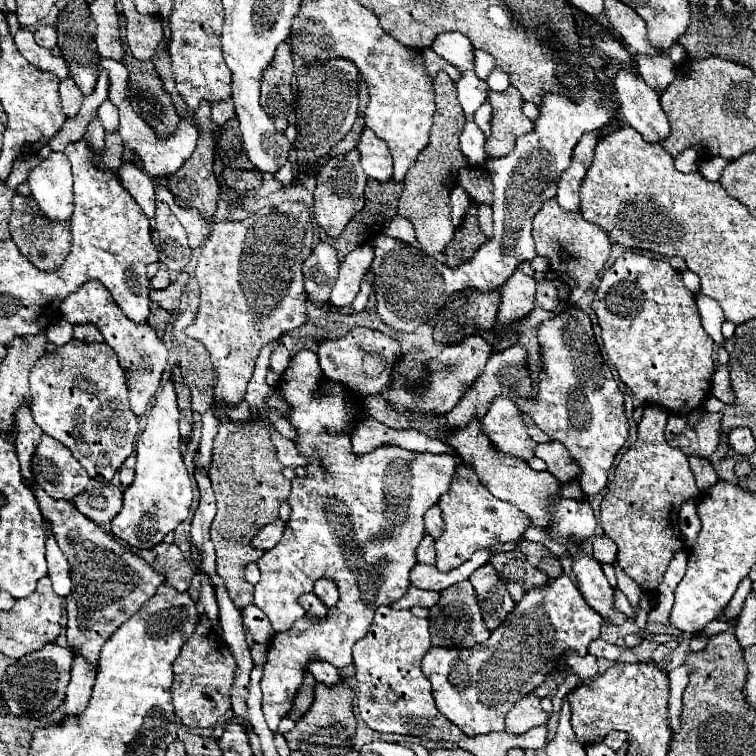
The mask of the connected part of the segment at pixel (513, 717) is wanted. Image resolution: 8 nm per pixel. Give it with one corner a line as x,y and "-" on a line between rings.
537,693
525,695
507,715
507,731
509,733
525,733
531,727
545,725
547,713
539,707
541,697

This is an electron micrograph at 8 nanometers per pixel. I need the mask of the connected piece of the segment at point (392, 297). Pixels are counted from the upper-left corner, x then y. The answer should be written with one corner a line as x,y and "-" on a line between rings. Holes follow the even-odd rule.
597,71
597,79
603,85
603,93
597,93
593,87
589,87
581,103
571,103
565,95
559,93
545,93
539,103
539,115
533,121
533,131
519,137
515,149
509,155
489,159
485,163
495,187
495,201
491,205
493,237
485,241
469,261
453,269
403,241
395,241
385,235
377,235
373,239
373,289
377,295
377,313
387,325
391,325
395,331
409,331
409,321
415,325
427,323
427,315
423,315
421,309
427,305
437,307
441,289
447,295
465,287
475,287
481,291
497,289
507,281
507,277
513,275
521,261
533,259
537,255
531,237
533,217
547,199
557,195
557,181
567,169
579,137
591,129
601,129
617,113
613,87
607,83
605,71
-
603,95
607,97
607,103
601,103

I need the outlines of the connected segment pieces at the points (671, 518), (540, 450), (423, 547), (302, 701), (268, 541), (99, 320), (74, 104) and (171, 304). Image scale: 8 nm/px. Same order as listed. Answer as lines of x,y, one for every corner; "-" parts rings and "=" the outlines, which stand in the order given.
657,405
645,407
637,441
627,449
615,469
615,479
601,501
599,519
605,535
619,547
617,565
651,597
655,597
663,581
673,551
683,547
679,535
681,503
687,497
699,495
687,455
679,447
671,447
663,437
665,423
667,413
663,409
=
543,443
537,445
535,455
541,457
547,463
549,473
553,473
559,481
573,481
579,477
579,467
571,461
567,449
563,449
563,445
559,443
=
429,535
423,537
423,541
417,547
417,563
435,563
435,547
433,547
433,539
=
305,671
305,677
303,677
303,685
299,687
297,695
295,695
295,703
293,703
293,709
289,711
289,717
293,721
297,721
299,715
303,715
309,707
311,707
311,699
313,699
313,687
315,687
315,677
=
269,523
269,525
263,525
255,537
251,539
251,545
255,547
273,547
279,543
281,535
283,535
283,529
285,529
285,523
=
95,279
83,283
75,293
65,297
59,309
61,309
61,315
73,325
91,321
99,327
99,331
105,337
105,343
111,345
111,349
117,353
119,363
127,373
131,411
137,417
141,417
149,401
153,399
161,381
161,373
165,371
165,365
167,365
167,347
163,345
163,341
155,335
155,331
147,323
133,323
131,319
127,319
123,311
115,305
115,301
111,301
111,293
107,293
105,285
=
71,77
61,81
61,105
63,105
63,113
67,117
75,117
79,113
81,103
83,103
83,93
79,93
79,89
71,81
=
185,271
179,273
177,279
175,279
167,289
149,289
149,299
155,301
155,303
159,303
159,305
161,305
163,309
167,309
167,311
177,309
187,279
189,279
189,275
187,275

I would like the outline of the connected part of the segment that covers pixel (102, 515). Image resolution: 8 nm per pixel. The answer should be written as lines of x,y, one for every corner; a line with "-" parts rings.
105,483
93,491
79,493
77,497
73,497
73,505
99,525
109,525
113,521
115,513
119,513
121,509
121,501
123,491
113,483

